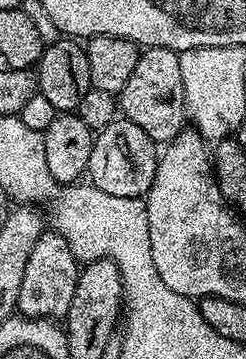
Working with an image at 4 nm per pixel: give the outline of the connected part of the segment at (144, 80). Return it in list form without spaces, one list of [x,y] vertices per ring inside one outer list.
[[[146,47],[139,52],[136,68],[132,70],[132,75],[128,75],[128,83],[124,83],[120,94],[120,113],[125,120],[136,123],[136,127],[140,127],[140,131],[144,131],[144,135],[148,135],[148,139],[155,143],[169,143],[180,135],[187,124],[188,114],[184,99],[184,79],[180,75],[180,59],[175,50]]]

